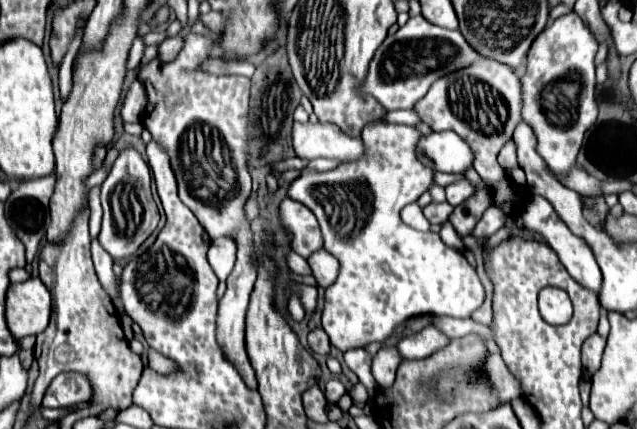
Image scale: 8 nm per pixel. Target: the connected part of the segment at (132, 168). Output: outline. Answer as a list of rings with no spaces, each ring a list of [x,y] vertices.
[[[125,148],[119,152],[109,176],[101,186],[103,204],[103,224],[99,232],[101,246],[113,258],[129,258],[137,248],[149,238],[149,234],[159,224],[159,210],[151,196],[151,170],[143,156],[135,148]]]

